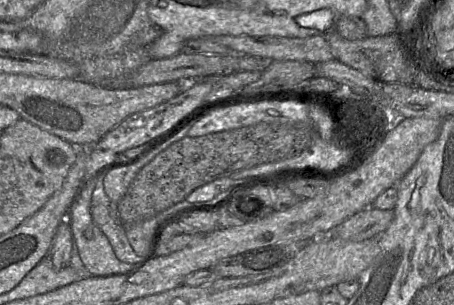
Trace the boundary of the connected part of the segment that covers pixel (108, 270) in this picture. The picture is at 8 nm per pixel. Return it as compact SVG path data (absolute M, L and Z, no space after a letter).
M97 174L93 179L88 179L83 183L69 209L67 220L73 236L73 251L76 246L84 267L93 276L105 277L127 274L137 269L140 265L133 265L120 261L116 257L108 238L92 217L91 199L98 177L100 177L100 175L98 176Z

